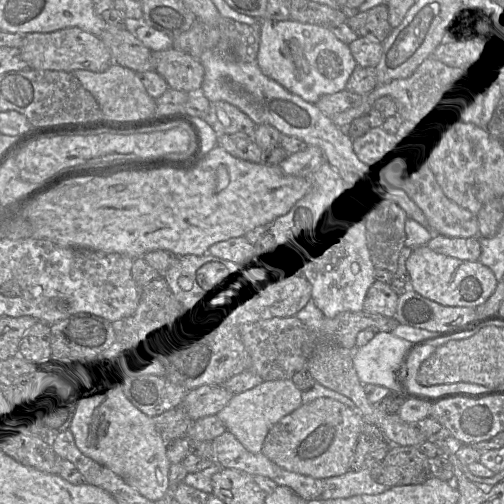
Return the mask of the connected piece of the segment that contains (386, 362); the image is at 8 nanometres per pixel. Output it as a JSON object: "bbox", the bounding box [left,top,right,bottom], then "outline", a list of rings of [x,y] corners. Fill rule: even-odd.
{"bbox":[349,331,409,393],"outline":[[[377,331],[364,346],[349,349],[361,383],[383,386],[399,393],[395,370],[409,344],[391,332]]]}

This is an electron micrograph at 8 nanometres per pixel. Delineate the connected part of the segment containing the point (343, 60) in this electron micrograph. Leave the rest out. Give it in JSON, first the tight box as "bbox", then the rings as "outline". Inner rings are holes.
{"bbox":[256,19,358,104],"outline":[[[291,19],[259,21],[261,31],[256,63],[264,75],[311,104],[315,104],[325,94],[345,90],[358,64],[349,46],[340,41],[328,27]]]}

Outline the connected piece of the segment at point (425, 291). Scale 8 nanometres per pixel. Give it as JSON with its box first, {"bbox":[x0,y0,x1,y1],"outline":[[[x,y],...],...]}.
{"bbox":[405,245,498,308],"outline":[[[422,245],[412,249],[405,263],[411,288],[443,306],[476,308],[494,292],[498,281],[489,267],[478,261],[447,256]]]}

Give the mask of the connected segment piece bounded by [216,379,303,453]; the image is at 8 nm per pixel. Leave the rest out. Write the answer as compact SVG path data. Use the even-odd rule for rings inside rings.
M291 379L262 381L247 391L234 394L216 415L224 423L226 430L231 432L249 452L259 453L270 428L302 404L302 391Z

